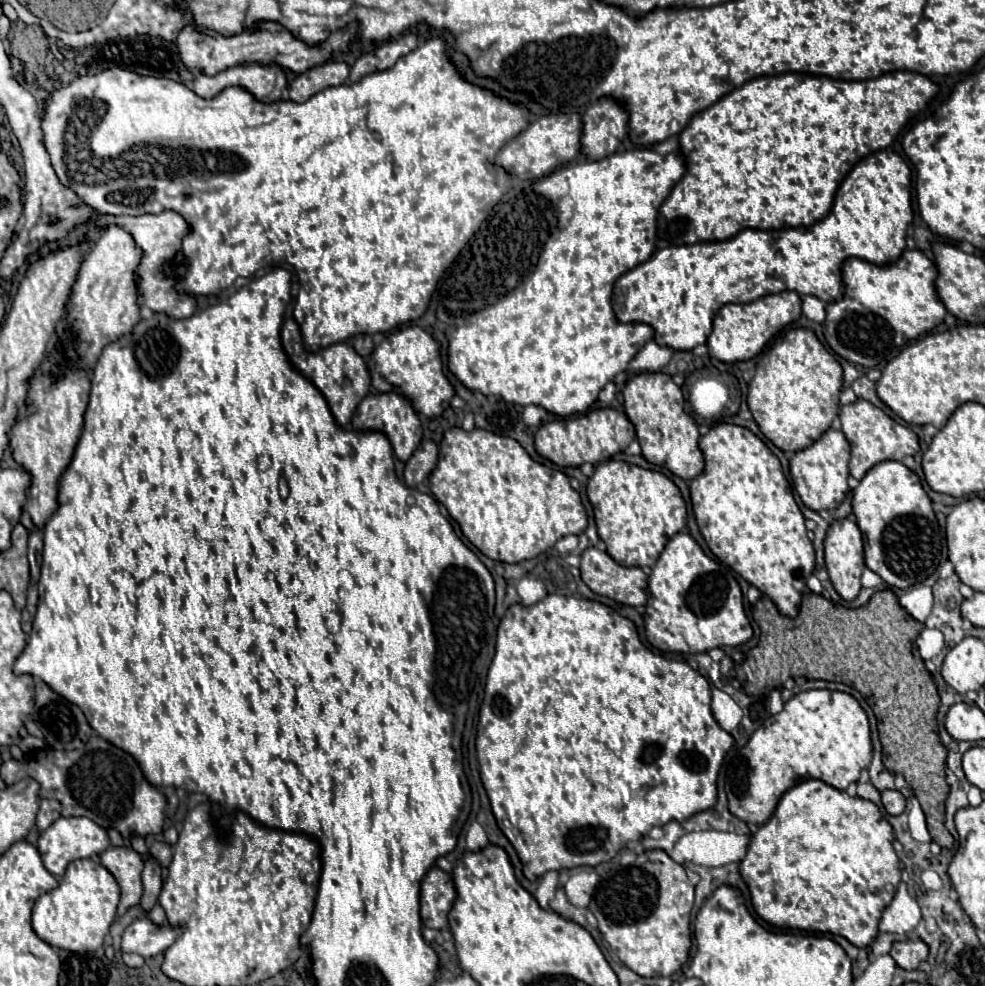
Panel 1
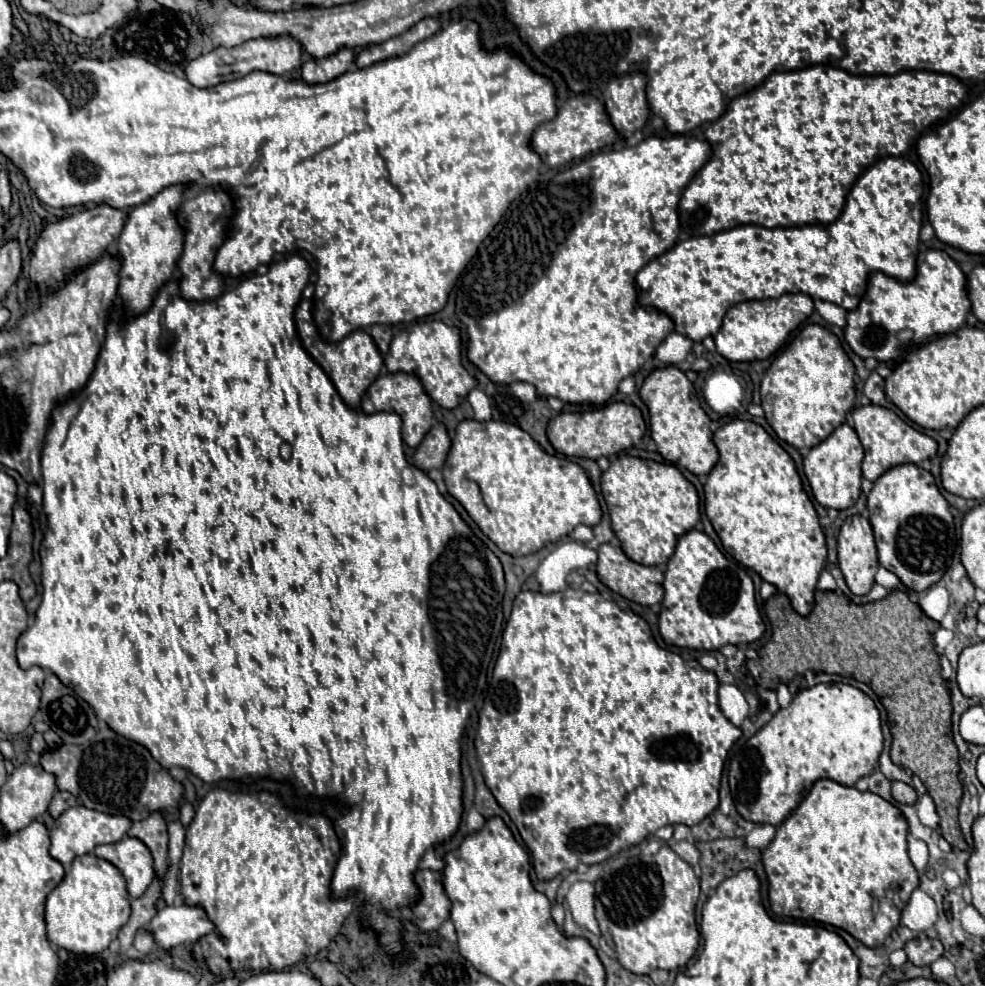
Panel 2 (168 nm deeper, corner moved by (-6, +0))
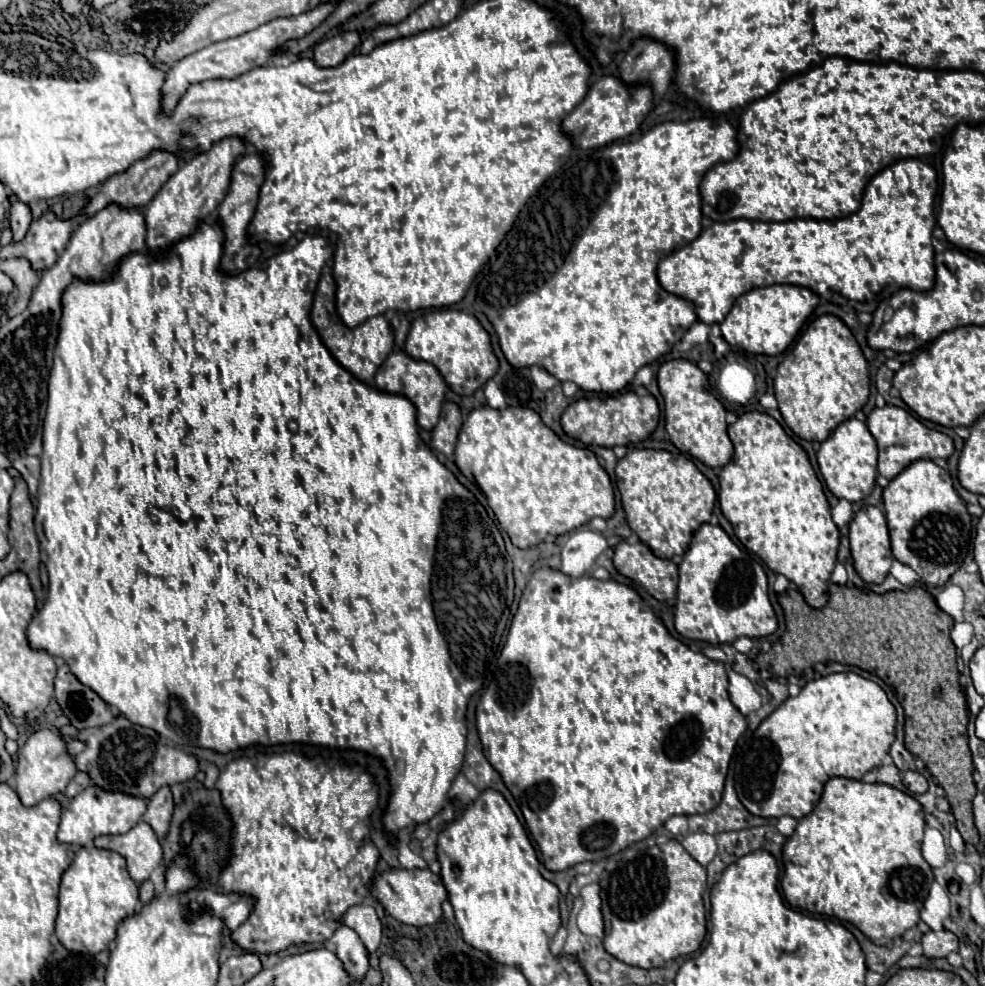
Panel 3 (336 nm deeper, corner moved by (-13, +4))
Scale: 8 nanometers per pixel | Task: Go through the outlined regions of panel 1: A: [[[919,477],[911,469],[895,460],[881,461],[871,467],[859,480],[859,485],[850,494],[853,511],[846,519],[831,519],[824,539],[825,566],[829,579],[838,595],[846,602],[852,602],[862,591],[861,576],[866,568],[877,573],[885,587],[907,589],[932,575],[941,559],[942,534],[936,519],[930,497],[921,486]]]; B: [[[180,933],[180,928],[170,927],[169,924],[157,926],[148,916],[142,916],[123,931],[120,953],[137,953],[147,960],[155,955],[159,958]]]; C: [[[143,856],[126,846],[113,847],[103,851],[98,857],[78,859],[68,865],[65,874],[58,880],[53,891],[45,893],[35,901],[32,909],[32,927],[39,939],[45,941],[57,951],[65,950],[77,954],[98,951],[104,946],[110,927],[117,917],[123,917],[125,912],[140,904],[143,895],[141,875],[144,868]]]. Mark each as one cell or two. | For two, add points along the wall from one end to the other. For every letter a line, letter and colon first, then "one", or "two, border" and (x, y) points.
A: two, border (852, 516), (862, 534), (863, 562), (866, 567)
B: one
C: two, border (95, 858), (106, 868), (118, 885), (119, 901), (115, 913), (116, 917)

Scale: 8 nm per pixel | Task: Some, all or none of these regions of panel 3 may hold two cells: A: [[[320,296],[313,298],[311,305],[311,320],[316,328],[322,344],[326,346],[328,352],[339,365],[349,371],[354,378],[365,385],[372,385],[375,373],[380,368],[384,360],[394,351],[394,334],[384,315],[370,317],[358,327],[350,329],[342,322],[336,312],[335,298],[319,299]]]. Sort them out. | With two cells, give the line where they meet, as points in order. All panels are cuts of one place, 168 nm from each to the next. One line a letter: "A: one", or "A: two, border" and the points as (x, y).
A: one

